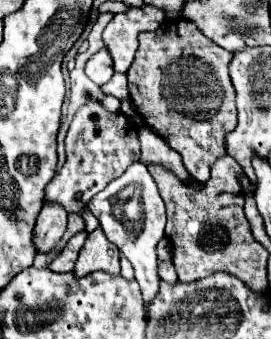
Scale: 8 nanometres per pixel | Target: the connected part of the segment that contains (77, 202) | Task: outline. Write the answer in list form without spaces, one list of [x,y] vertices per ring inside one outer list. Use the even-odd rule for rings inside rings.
[[[88,101],[74,113],[70,129],[66,133],[66,163],[46,187],[46,201],[60,203],[68,213],[76,213],[102,191],[112,179],[120,177],[132,163],[140,159],[138,127],[118,111],[112,113],[102,107],[100,101]]]

